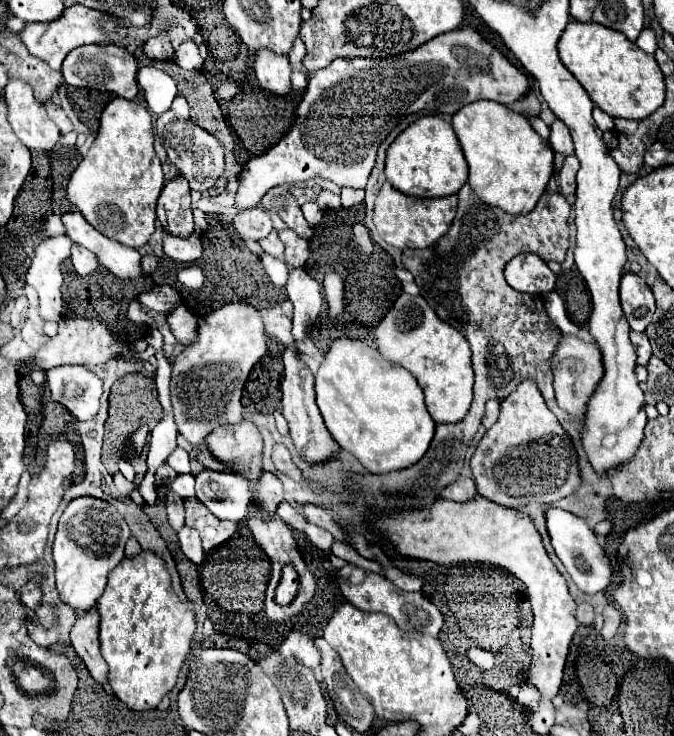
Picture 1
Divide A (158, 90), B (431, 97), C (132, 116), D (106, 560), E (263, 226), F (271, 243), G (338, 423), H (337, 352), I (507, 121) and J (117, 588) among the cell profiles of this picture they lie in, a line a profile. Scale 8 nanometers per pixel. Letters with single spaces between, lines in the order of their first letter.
A
B
C
D
E
F
G H
I
J

